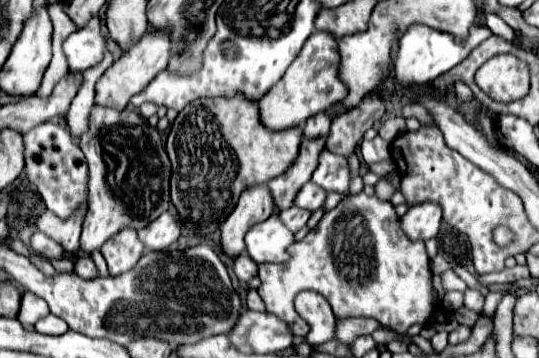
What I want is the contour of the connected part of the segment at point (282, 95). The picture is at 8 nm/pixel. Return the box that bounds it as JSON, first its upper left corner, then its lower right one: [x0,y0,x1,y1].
[260,32,348,130]

